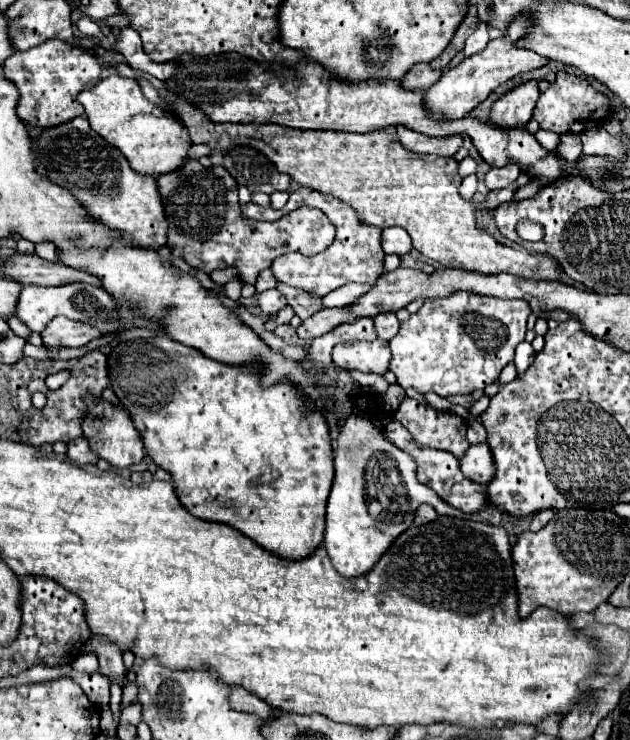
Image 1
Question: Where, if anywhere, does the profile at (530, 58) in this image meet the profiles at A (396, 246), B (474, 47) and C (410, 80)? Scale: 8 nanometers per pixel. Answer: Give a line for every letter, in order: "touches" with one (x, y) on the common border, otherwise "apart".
A: apart
B: touches (478, 51)
C: touches (436, 81)

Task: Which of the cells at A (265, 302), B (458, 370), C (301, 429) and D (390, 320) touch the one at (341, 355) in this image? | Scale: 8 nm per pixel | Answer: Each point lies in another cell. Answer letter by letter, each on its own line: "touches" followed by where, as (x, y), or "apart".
A: apart
B: touches (390, 354)
C: apart
D: touches (382, 339)

